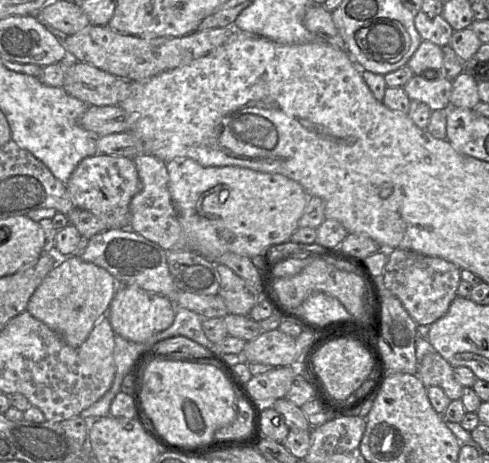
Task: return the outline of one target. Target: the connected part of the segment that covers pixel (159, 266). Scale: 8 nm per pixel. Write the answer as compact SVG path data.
M109 228L97 233L89 239L80 258L106 269L119 285L137 286L166 297L172 297L177 292L168 268L166 250L130 228Z

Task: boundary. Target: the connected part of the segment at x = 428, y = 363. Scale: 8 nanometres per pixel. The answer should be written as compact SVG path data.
M437 351L424 356L417 375L425 387L440 387L452 401L463 396L464 387L455 379L453 367Z

